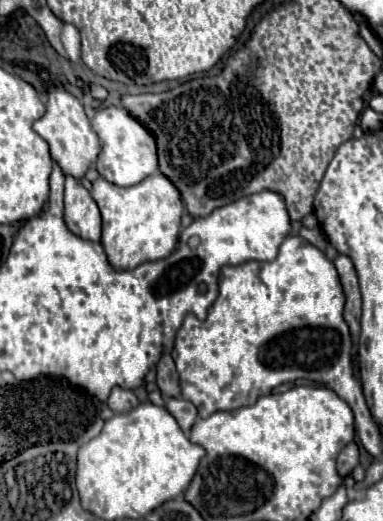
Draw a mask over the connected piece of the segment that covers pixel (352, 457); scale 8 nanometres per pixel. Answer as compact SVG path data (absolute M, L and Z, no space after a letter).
M355 442L347 444L339 456L337 456L337 474L343 478L347 474L351 474L351 470L359 464L359 448Z

